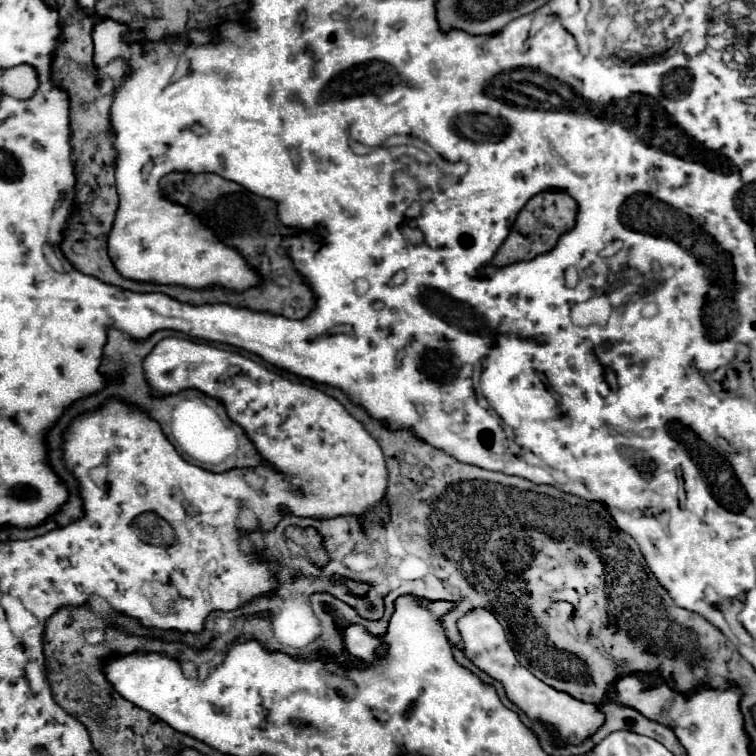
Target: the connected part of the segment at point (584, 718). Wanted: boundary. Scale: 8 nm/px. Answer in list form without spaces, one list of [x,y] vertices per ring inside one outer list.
[[[517,660],[511,664],[481,664],[481,670],[487,672],[491,678],[499,680],[505,686],[505,692],[511,702],[515,702],[529,718],[537,718],[543,722],[549,722],[559,732],[561,744],[581,744],[587,736],[591,736],[605,720],[605,716],[597,710],[595,704],[587,704],[581,700],[573,700],[565,692],[557,692],[543,684],[539,678],[535,678],[527,668],[519,666]]]

